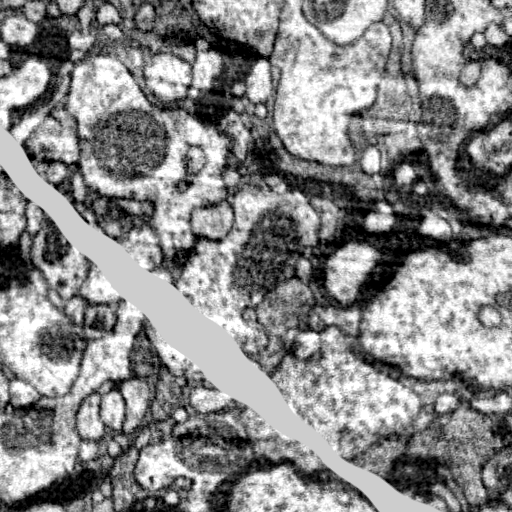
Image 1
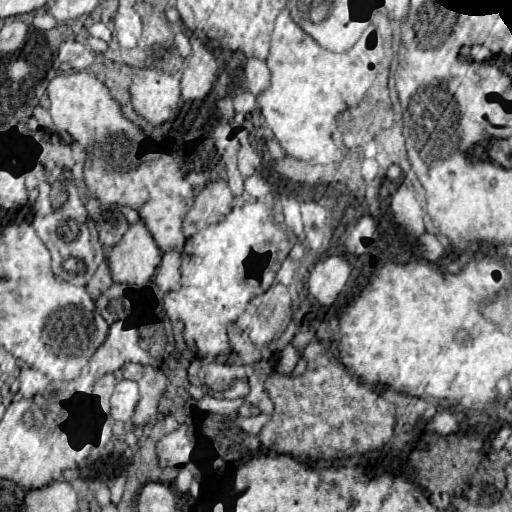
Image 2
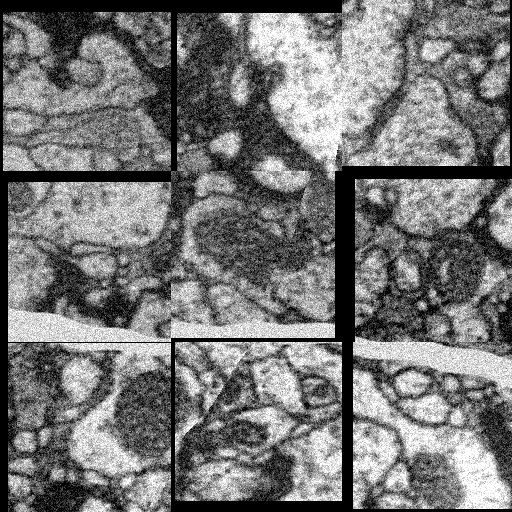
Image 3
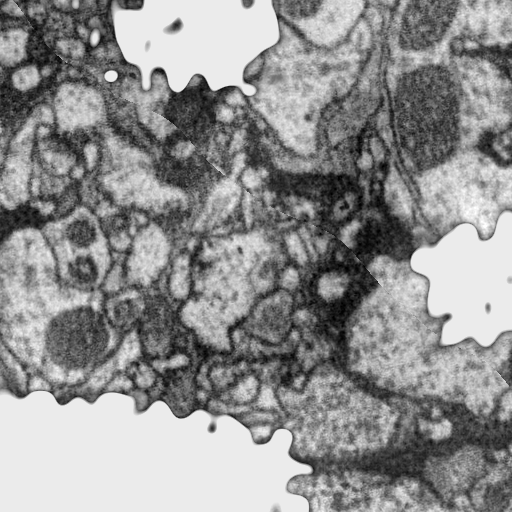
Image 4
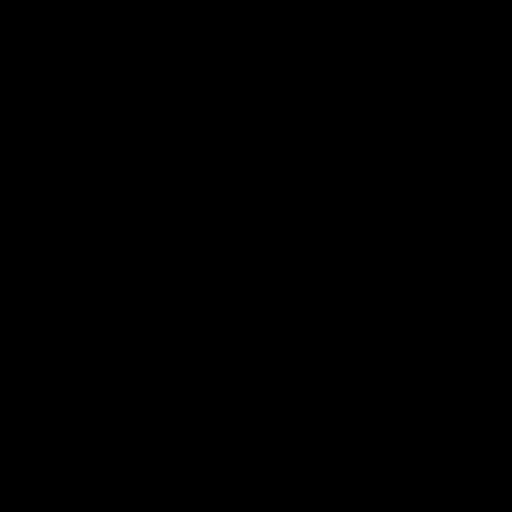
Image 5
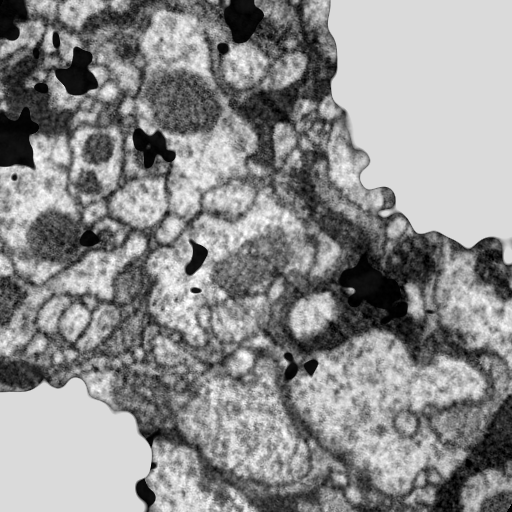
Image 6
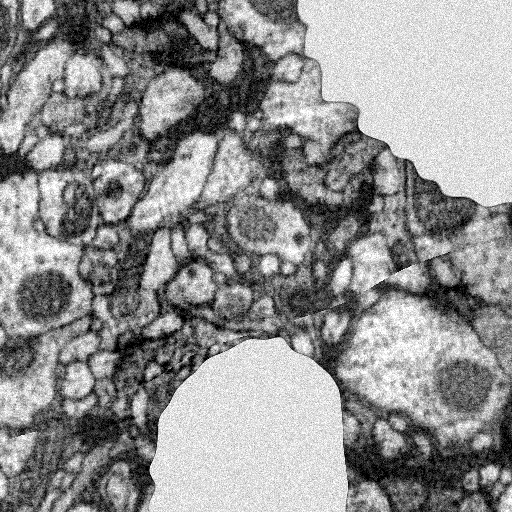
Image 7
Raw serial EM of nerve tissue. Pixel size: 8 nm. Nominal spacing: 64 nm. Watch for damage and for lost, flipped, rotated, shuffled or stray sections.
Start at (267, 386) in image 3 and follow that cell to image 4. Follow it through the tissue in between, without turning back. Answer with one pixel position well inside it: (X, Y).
(150, 255)

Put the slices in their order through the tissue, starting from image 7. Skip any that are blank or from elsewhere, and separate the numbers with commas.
7, 4, 2, 6, 1, 3

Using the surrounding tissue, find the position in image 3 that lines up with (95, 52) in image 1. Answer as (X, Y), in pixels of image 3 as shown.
(65, 454)

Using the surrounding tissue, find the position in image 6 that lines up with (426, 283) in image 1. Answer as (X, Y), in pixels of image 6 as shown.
(374, 365)

